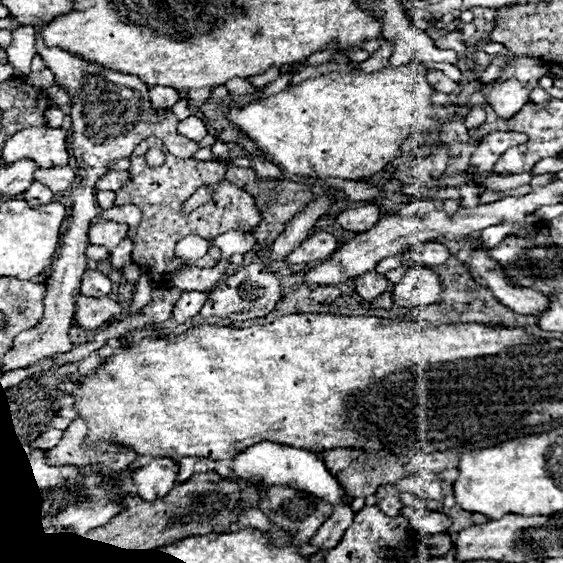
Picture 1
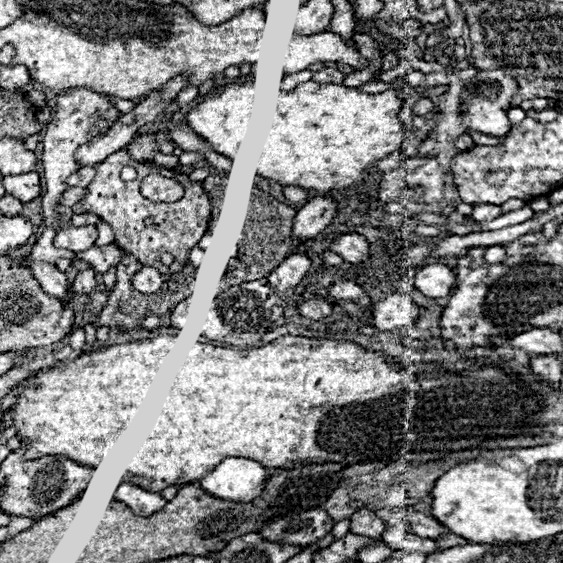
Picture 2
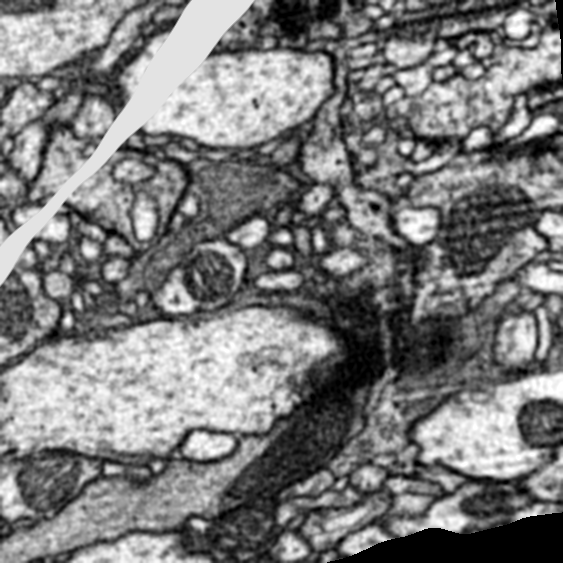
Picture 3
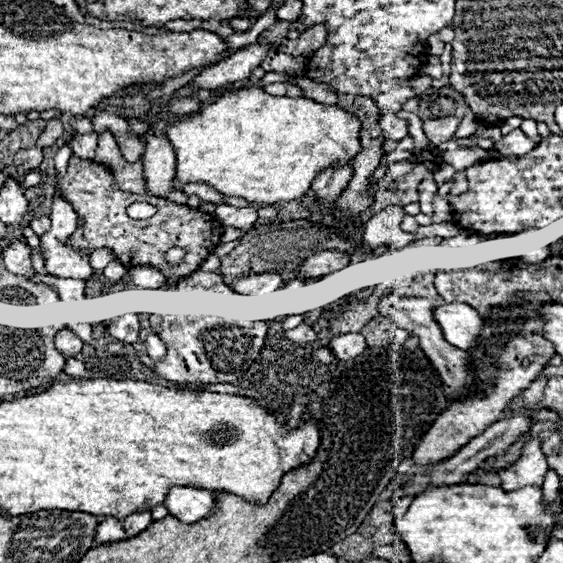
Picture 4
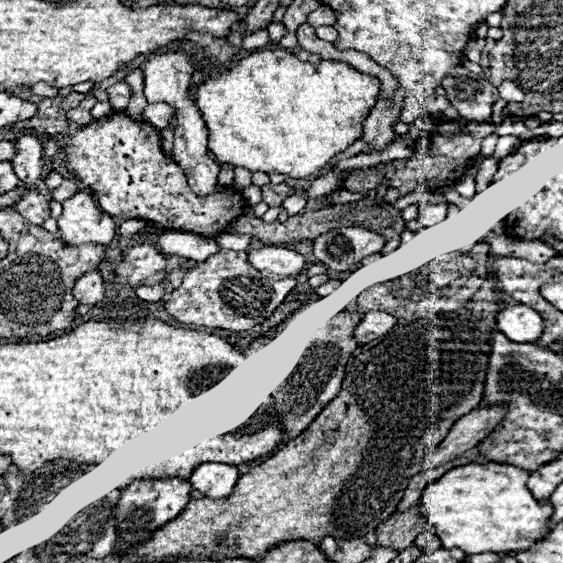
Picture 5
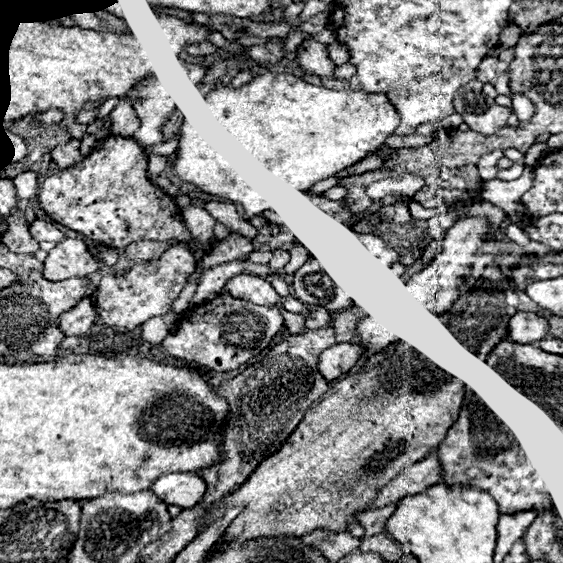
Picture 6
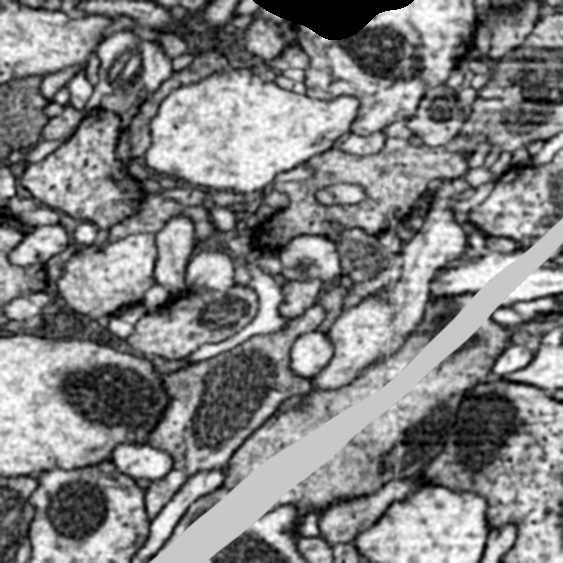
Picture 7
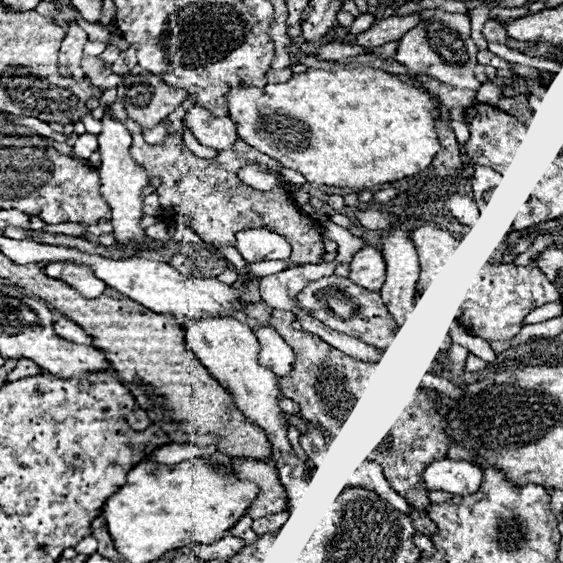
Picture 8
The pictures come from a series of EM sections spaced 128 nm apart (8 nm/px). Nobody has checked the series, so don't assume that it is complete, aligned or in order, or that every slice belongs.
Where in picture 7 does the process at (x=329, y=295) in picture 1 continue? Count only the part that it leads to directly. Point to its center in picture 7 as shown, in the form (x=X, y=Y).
(x=297, y=297)

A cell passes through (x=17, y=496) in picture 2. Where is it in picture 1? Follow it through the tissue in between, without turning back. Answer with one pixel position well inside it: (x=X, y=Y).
(x=73, y=450)

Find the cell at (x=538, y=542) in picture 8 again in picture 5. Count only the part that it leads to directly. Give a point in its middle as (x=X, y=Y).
(x=145, y=506)

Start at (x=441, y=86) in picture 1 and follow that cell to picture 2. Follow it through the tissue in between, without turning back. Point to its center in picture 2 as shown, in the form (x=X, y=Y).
(x=425, y=107)

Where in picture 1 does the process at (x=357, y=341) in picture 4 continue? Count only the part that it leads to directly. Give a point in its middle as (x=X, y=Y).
(x=422, y=287)

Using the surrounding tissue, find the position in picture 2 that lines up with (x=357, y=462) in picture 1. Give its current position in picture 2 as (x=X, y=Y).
(x=338, y=484)

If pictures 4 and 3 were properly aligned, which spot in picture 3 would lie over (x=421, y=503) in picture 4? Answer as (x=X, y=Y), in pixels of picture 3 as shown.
(x=417, y=410)

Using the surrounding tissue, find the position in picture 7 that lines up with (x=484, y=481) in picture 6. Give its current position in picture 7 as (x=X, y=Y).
(x=477, y=484)

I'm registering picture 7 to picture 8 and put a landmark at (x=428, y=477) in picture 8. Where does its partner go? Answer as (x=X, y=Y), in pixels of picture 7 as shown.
(x=159, y=457)

